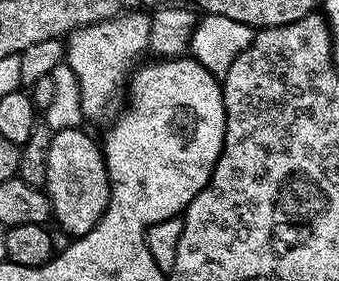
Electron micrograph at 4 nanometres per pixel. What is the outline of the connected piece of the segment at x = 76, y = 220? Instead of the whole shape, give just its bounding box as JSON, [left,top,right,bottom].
[44,127,110,237]

